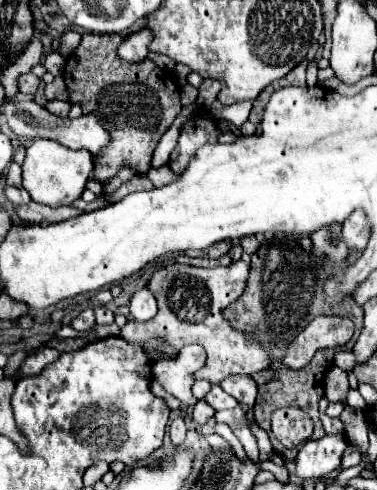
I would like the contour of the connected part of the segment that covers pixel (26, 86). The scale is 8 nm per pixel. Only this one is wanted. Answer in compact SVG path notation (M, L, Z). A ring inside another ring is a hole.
M28 73L28 75L22 75L22 77L20 77L18 85L20 85L20 91L22 91L22 93L34 93L34 91L38 89L38 85L40 85L40 79L38 79L36 75Z

